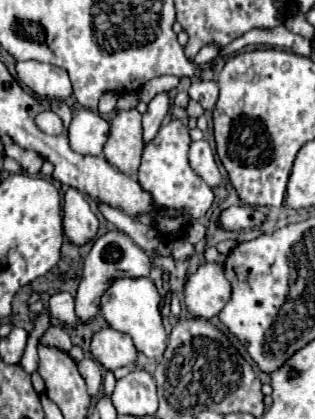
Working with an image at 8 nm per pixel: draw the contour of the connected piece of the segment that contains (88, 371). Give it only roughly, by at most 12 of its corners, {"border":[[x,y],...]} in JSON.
{"border":[[94,359],[78,363],[88,385],[88,395],[100,393],[102,367]]}

